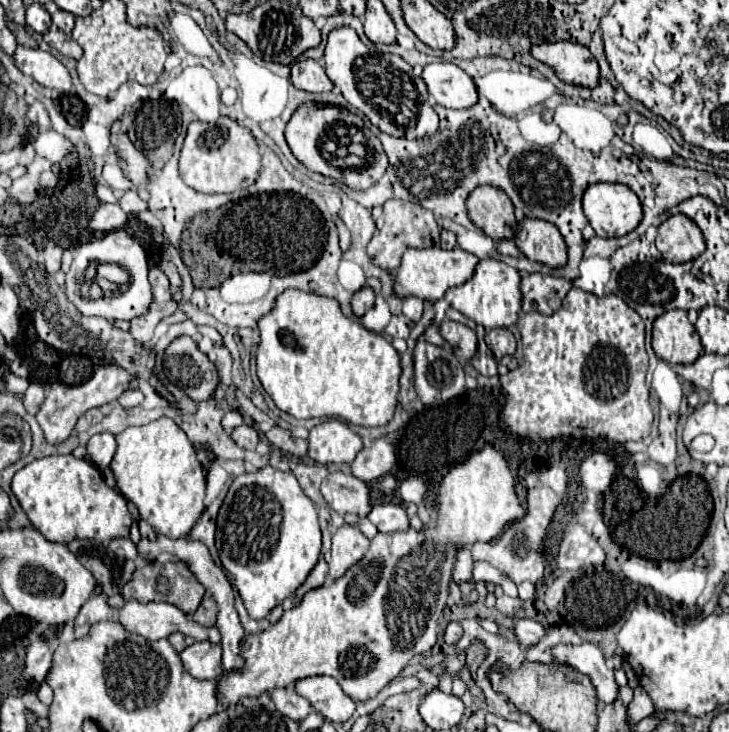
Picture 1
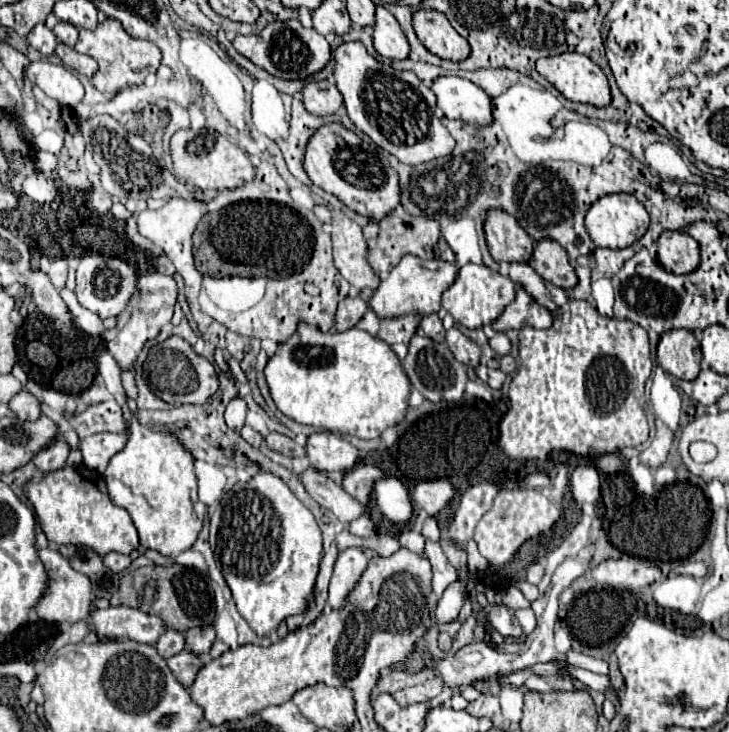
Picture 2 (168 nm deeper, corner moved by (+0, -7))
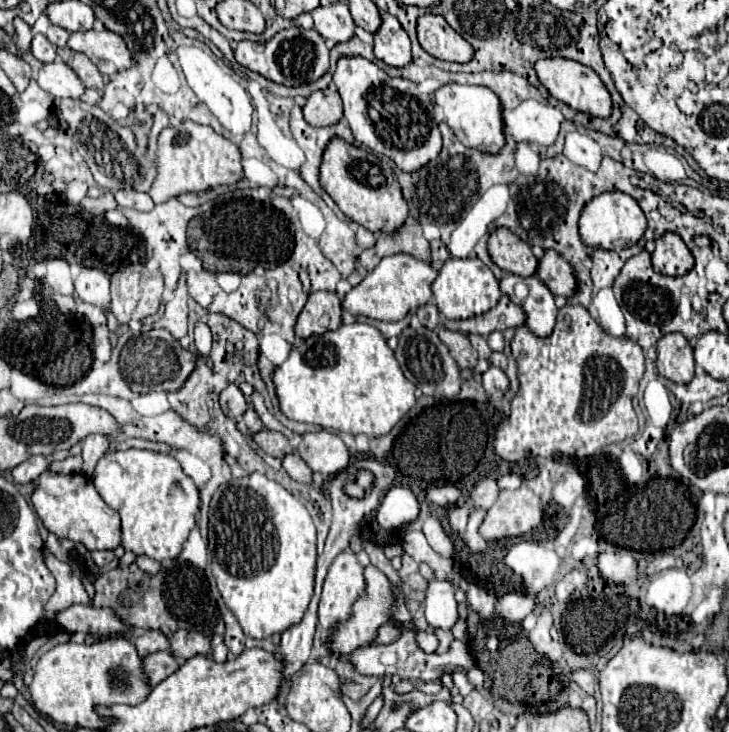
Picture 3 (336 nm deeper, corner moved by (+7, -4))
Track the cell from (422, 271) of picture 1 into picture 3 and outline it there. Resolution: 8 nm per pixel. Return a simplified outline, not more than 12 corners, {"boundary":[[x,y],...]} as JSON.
{"boundary":[[386,256],[342,298],[354,316],[402,320],[430,300],[438,272]]}

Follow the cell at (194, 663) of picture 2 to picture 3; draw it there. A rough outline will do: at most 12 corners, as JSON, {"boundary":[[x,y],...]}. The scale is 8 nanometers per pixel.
{"boundary":[[170,652],[142,660],[148,686],[156,686],[178,670]]}

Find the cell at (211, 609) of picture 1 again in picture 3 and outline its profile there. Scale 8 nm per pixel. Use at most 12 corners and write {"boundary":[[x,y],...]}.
{"boundary":[[178,630],[170,654],[180,660],[210,654],[210,638]]}

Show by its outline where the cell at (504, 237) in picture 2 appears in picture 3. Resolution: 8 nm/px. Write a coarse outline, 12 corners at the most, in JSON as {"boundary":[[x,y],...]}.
{"boundary":[[506,228],[488,240],[492,260],[510,274],[532,276],[538,260]]}

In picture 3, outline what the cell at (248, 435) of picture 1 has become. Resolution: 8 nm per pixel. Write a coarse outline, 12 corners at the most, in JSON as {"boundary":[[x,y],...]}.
{"boundary":[[254,408],[238,420],[238,430],[252,436],[262,430],[262,420]]}

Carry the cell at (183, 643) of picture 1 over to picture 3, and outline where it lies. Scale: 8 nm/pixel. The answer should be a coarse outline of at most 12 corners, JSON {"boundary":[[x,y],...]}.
{"boundary":[[160,630],[134,638],[140,658],[168,650],[168,638]]}

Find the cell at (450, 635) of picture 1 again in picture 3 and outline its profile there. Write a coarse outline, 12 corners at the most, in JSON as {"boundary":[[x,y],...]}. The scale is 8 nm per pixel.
{"boundary":[[418,632],[416,642],[426,654],[436,652],[438,638]]}

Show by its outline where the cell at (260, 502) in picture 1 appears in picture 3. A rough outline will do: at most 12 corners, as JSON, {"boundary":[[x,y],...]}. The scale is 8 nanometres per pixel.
{"boundary":[[260,472],[212,496],[216,586],[246,636],[302,620],[316,528]]}

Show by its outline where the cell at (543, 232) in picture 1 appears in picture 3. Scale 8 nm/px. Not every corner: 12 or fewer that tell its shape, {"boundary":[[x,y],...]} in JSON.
{"boundary":[[546,250],[536,274],[552,294],[576,290],[572,266]]}

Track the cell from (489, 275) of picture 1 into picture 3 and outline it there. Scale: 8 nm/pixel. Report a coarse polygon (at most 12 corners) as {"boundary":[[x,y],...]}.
{"boundary":[[448,258],[432,282],[450,320],[484,314],[502,296],[478,258]]}

